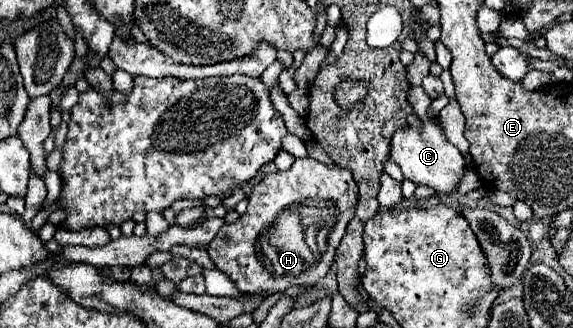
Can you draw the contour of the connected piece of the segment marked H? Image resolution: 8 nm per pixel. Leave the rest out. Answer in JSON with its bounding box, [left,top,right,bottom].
[209,158,357,296]

